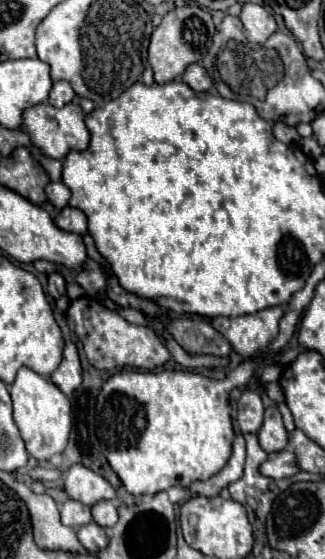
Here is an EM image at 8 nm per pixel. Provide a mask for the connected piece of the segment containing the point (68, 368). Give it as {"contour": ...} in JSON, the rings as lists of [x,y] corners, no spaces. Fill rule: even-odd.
{"contour":[[[72,342],[66,344],[64,348],[64,358],[62,364],[52,372],[50,380],[68,396],[72,394],[80,384],[82,384],[82,366],[78,358],[78,350]]]}

